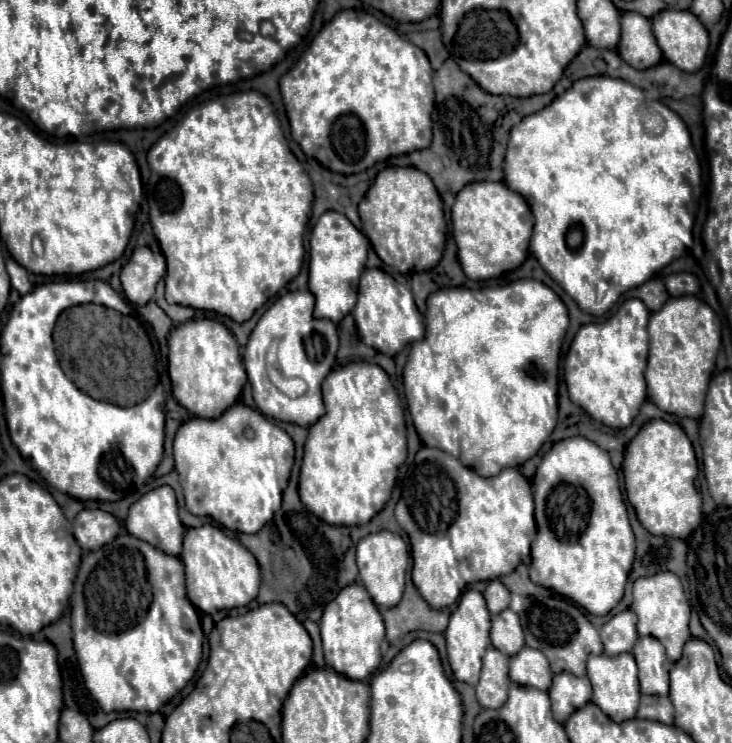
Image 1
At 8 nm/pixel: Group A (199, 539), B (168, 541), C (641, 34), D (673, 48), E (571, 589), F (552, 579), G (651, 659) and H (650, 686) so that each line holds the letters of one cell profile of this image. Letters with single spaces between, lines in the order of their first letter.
A
B
C
D
E F
G H

